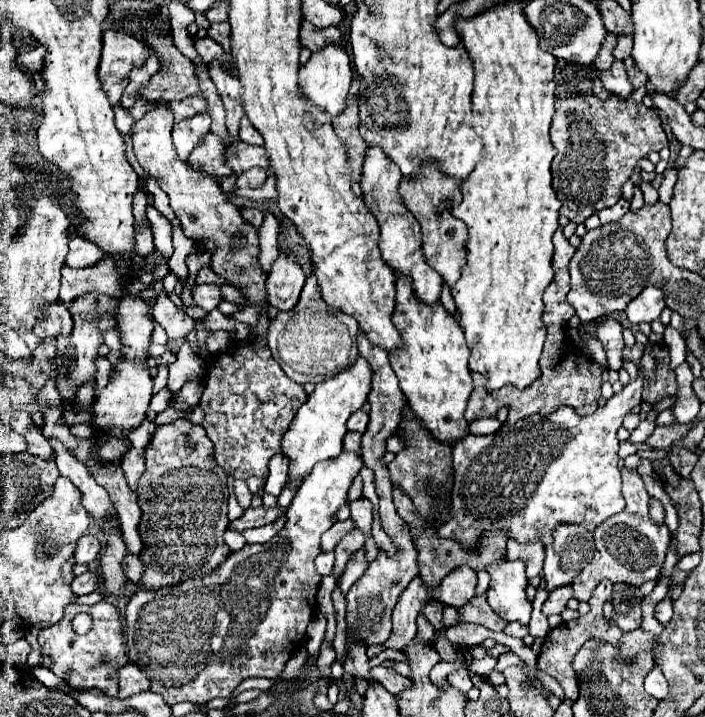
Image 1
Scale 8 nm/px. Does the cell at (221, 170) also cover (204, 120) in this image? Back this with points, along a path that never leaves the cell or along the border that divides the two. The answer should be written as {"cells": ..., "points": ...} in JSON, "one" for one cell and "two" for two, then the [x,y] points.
{"cells":"two","points":[[188,160],[193,150],[200,143],[203,143],[203,138],[210,132]]}

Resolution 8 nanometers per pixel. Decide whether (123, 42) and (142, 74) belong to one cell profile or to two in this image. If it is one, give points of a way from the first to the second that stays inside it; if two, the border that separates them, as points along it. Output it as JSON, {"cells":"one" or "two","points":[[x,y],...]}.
{"cells":"two","points":[[121,105],[120,101],[128,84],[132,69],[142,65],[149,57],[149,52]]}

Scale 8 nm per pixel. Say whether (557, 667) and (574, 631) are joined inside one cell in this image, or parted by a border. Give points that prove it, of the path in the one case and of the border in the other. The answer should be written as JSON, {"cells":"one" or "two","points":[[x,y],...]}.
{"cells":"one","points":[[572,650]]}

